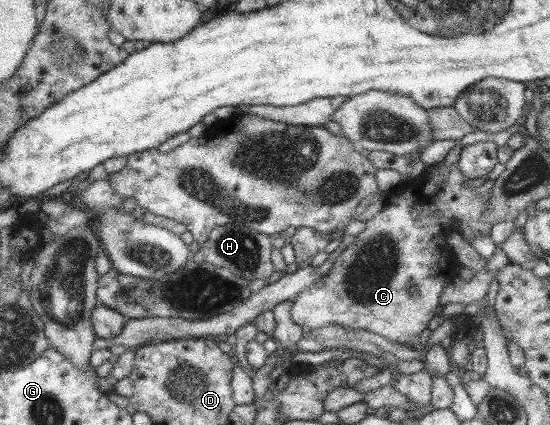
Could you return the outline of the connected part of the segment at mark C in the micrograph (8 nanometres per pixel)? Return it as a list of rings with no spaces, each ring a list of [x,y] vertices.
[[[443,162],[426,169],[418,178],[408,183],[401,182],[386,192],[382,209],[364,221],[365,228],[355,235],[356,239],[348,248],[338,254],[330,271],[290,301],[291,320],[302,330],[315,330],[329,324],[361,328],[379,334],[392,343],[408,342],[418,336],[427,322],[439,314],[442,308],[441,292],[457,280],[463,268],[447,246],[449,233],[457,233],[467,240],[489,235],[489,226],[480,218],[491,192],[487,192],[487,186],[467,189],[467,181],[468,178],[457,169],[455,162]]]

